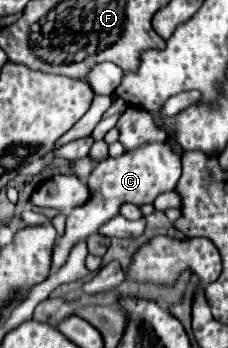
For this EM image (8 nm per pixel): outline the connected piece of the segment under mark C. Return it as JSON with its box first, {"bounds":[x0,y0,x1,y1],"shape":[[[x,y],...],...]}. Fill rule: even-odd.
{"bounds":[51,143,181,271],"shape":[[[149,143],[135,151],[127,151],[117,159],[109,157],[105,161],[99,161],[87,179],[87,185],[91,189],[91,201],[87,201],[79,209],[73,209],[67,215],[65,233],[57,237],[57,243],[53,247],[51,269],[53,271],[61,269],[65,265],[71,249],[75,247],[75,243],[97,233],[101,225],[105,225],[109,219],[117,217],[123,203],[135,203],[135,205],[153,203],[157,195],[161,195],[165,191],[173,191],[180,177],[181,157],[171,151],[169,143]]]}

